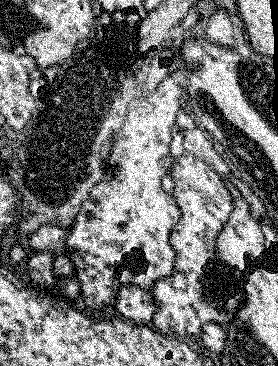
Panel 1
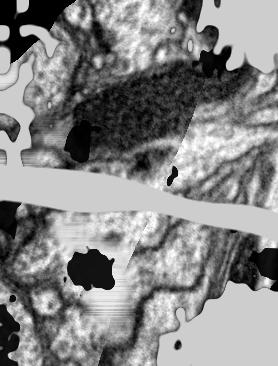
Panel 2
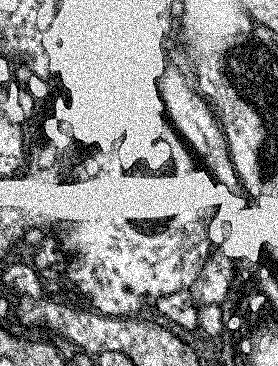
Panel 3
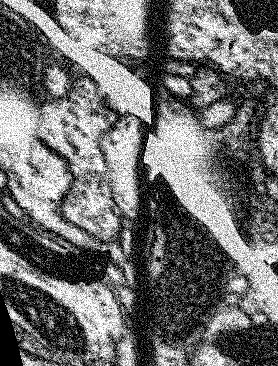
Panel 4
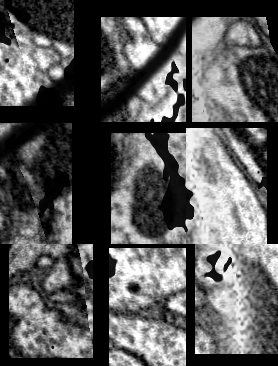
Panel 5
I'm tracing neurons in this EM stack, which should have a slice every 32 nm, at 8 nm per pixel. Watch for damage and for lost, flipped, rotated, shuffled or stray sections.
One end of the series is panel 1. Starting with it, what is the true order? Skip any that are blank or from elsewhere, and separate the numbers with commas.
1, 2, 4, 5, 3

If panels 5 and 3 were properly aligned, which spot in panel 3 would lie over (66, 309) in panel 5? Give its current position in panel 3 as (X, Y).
(64, 288)

